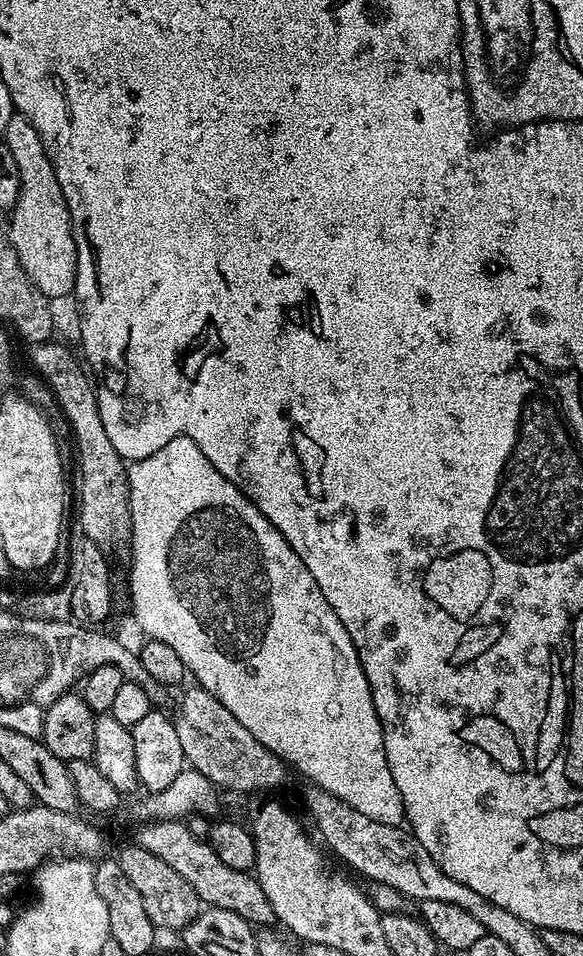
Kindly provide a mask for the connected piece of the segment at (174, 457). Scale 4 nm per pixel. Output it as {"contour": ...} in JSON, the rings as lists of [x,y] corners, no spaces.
{"contour":[[[184,435],[166,442],[162,450],[154,450],[150,458],[135,461],[128,469],[128,489],[130,490],[130,514],[132,515],[132,573],[128,576],[128,588],[132,591],[132,612],[136,615],[136,624],[145,633],[145,637],[166,642],[182,658],[188,668],[191,679],[199,687],[205,688],[266,750],[270,750],[279,760],[284,761],[289,769],[297,768],[305,777],[305,781],[317,784],[322,790],[334,794],[342,802],[354,806],[358,814],[366,814],[366,818],[374,818],[374,822],[382,822],[386,826],[400,826],[405,823],[404,803],[402,794],[398,794],[398,786],[394,786],[394,774],[390,774],[390,766],[386,762],[386,746],[384,745],[384,731],[374,706],[374,698],[370,690],[370,682],[360,665],[354,642],[342,626],[338,614],[326,602],[326,594],[314,582],[314,574],[306,570],[306,562],[294,554],[290,542],[282,538],[282,534],[267,520],[253,504],[251,504],[239,490],[233,486],[198,450],[198,446]]]}

